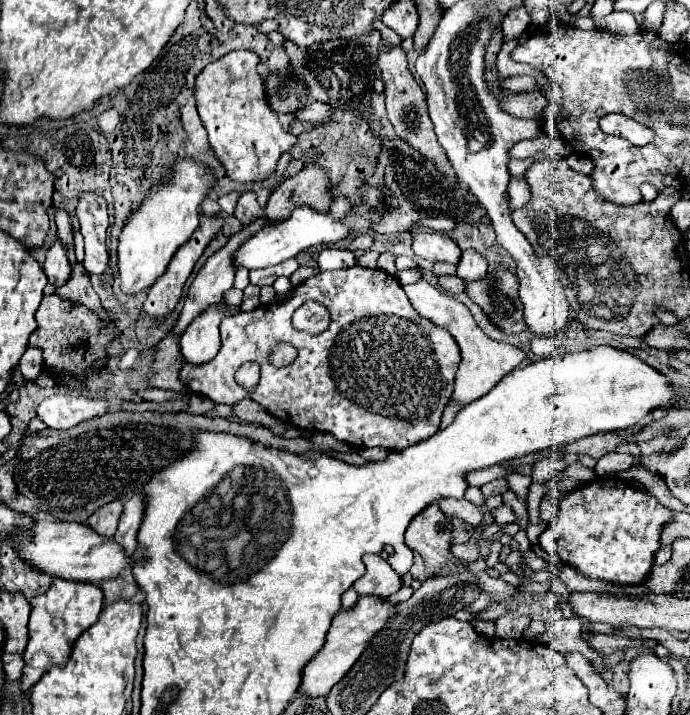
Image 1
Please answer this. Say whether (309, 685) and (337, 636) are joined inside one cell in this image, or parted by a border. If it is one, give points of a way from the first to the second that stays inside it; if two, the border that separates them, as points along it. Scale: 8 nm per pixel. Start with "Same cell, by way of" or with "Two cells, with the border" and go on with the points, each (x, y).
Same cell, by way of (323, 660)

